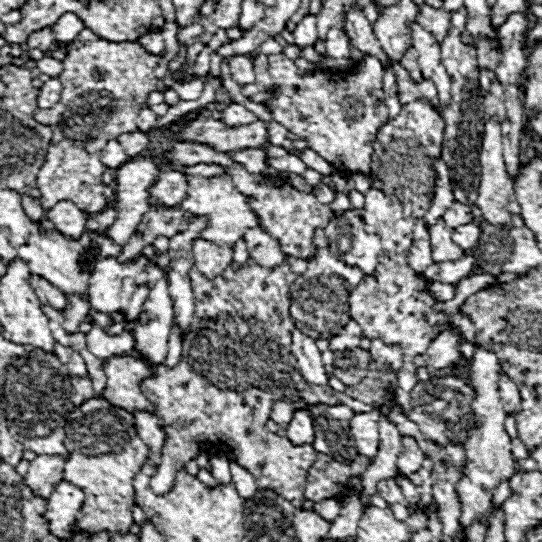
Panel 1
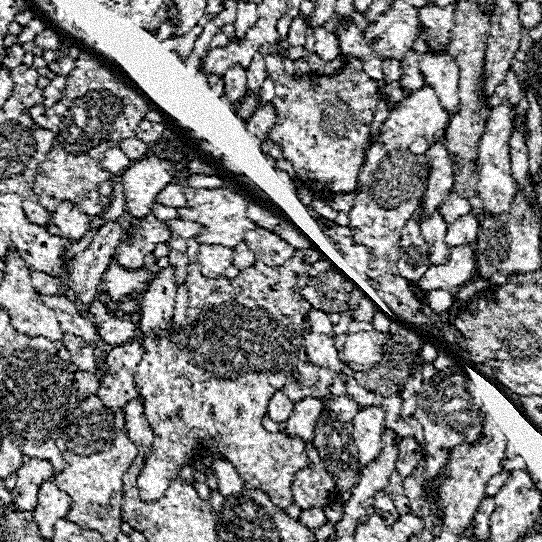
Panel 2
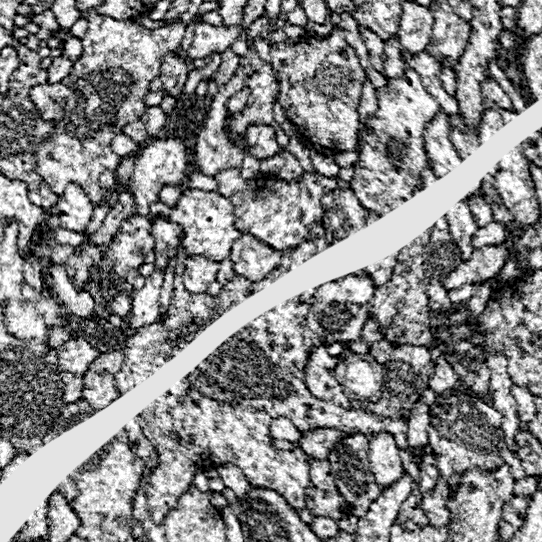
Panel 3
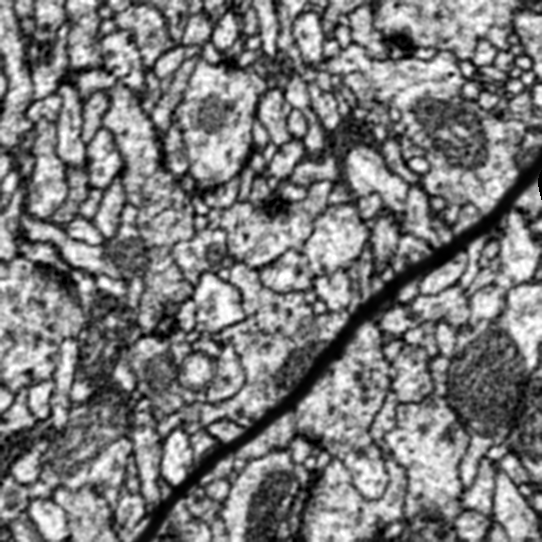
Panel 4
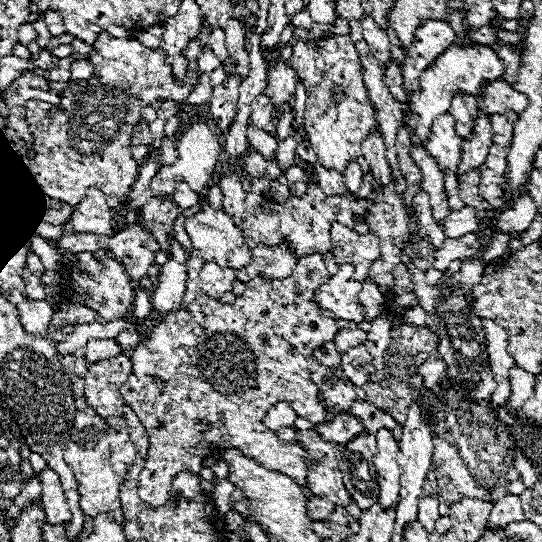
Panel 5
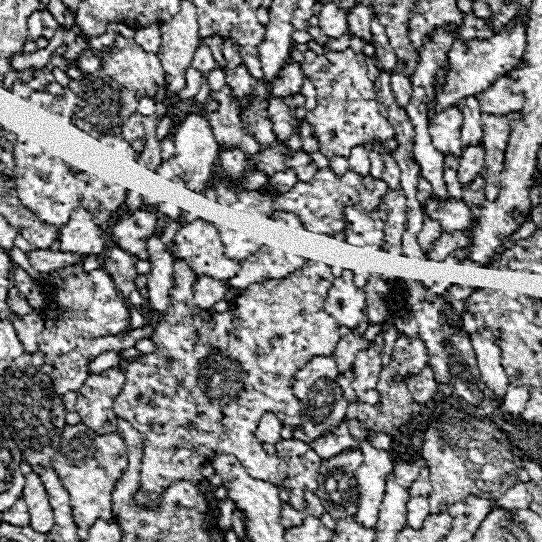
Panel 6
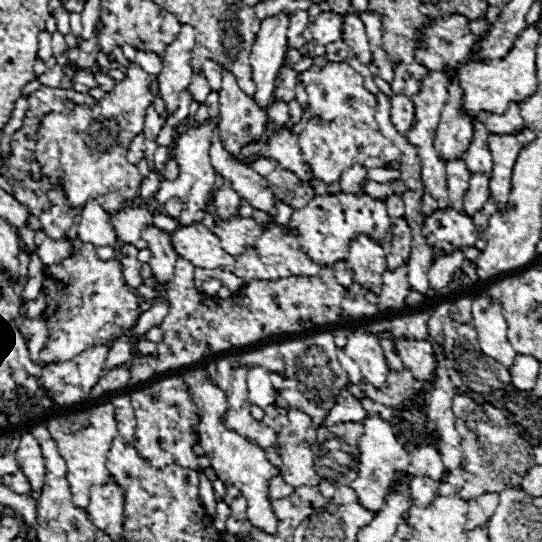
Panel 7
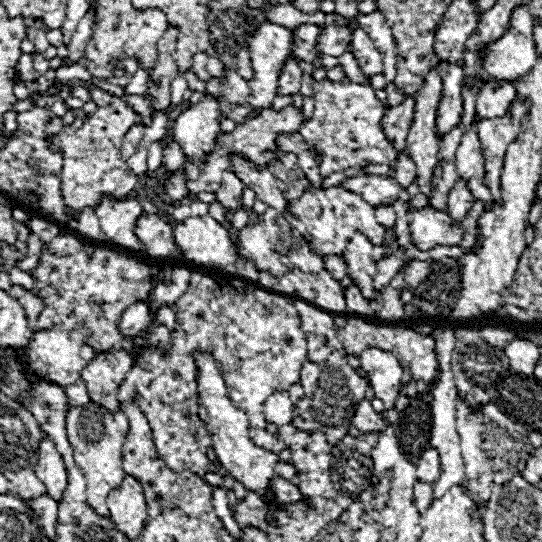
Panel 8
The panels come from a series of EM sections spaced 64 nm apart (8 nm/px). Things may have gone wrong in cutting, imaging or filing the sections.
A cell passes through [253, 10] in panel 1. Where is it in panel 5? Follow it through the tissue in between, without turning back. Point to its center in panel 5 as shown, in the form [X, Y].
[236, 32]

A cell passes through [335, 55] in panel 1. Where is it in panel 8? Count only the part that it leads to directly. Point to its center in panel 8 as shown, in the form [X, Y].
[334, 41]

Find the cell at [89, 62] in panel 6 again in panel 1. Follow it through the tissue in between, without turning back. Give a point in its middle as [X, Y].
[49, 67]

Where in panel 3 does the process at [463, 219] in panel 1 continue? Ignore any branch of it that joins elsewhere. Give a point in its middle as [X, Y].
[482, 210]

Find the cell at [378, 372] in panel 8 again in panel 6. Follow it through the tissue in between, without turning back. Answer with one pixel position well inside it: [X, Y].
[369, 364]

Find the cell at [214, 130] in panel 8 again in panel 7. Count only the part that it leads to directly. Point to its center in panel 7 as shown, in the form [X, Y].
[196, 175]

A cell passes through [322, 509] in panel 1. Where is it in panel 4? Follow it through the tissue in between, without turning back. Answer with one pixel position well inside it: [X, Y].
[217, 491]

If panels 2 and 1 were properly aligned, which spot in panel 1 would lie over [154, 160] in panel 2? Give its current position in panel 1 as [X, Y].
[156, 151]

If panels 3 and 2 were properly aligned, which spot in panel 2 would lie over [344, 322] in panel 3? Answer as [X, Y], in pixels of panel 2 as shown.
[346, 292]

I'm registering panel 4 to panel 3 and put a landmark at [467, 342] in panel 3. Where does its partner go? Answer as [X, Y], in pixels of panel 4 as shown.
[100, 337]

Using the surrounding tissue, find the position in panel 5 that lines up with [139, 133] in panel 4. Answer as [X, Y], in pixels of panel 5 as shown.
[411, 118]

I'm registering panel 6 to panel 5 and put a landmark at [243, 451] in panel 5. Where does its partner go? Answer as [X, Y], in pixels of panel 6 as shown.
[236, 462]

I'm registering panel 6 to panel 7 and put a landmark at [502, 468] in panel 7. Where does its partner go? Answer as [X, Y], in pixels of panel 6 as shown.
[489, 480]

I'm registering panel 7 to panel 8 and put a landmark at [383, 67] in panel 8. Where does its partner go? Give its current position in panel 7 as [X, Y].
[378, 61]

